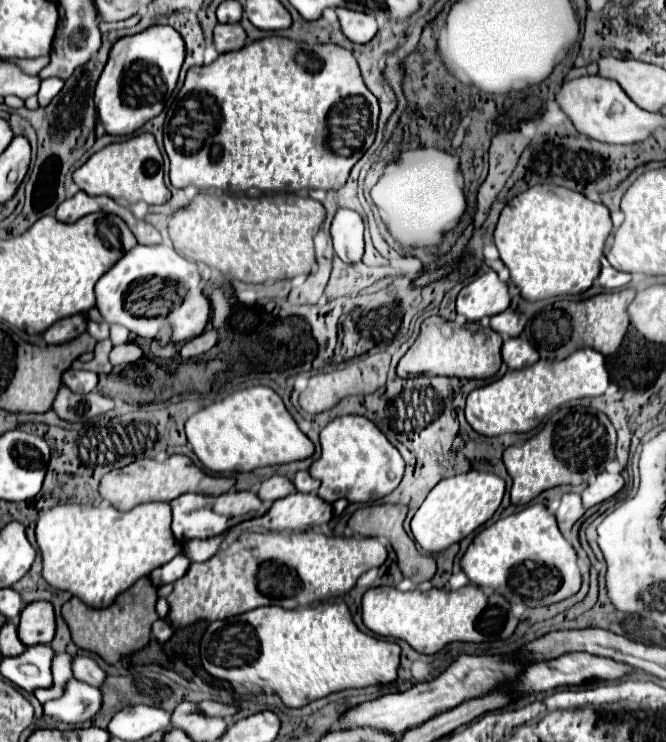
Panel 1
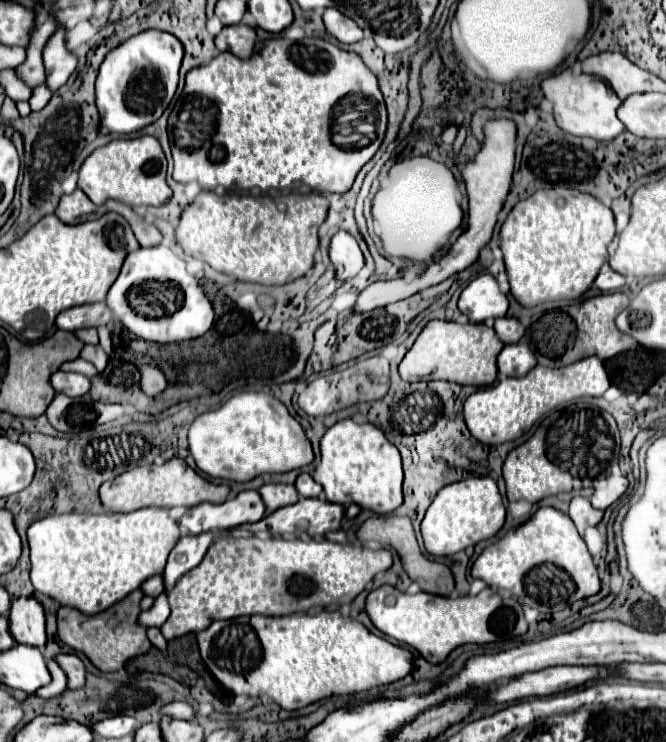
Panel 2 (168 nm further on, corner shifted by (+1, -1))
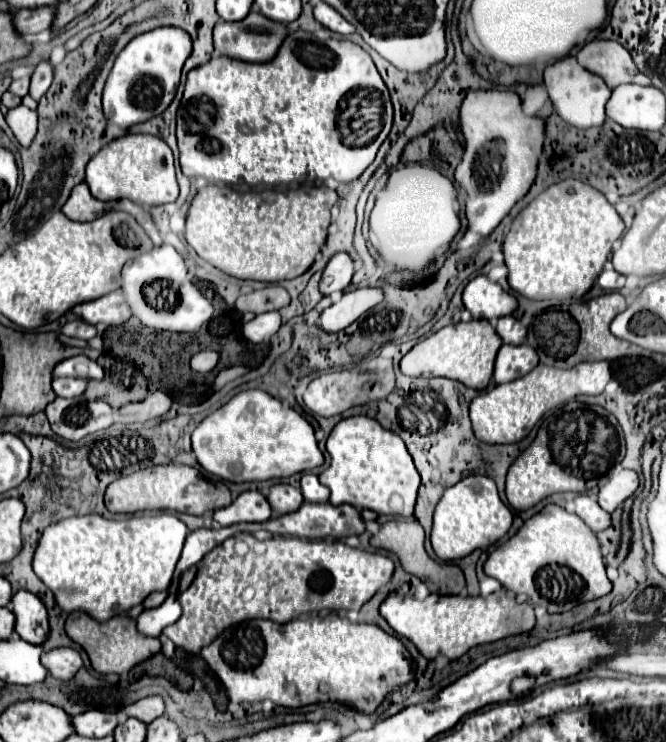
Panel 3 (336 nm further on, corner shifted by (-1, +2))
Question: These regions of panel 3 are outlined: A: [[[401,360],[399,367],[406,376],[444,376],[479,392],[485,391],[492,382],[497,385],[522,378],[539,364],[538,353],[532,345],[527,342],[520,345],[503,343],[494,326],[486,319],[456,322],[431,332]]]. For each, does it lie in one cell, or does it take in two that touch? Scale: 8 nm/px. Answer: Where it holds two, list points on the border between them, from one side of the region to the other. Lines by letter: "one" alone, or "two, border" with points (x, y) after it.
A: two, border (503, 343), (496, 352), (492, 381)

